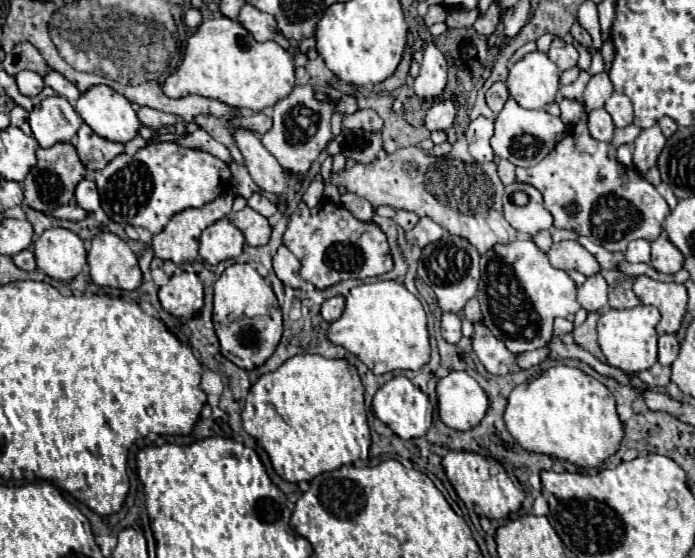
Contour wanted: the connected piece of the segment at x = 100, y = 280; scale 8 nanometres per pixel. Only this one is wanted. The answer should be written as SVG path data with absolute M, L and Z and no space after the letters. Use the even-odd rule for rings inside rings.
M103 231L93 237L87 255L91 279L101 287L117 287L133 291L141 285L141 269L137 255L117 235Z

